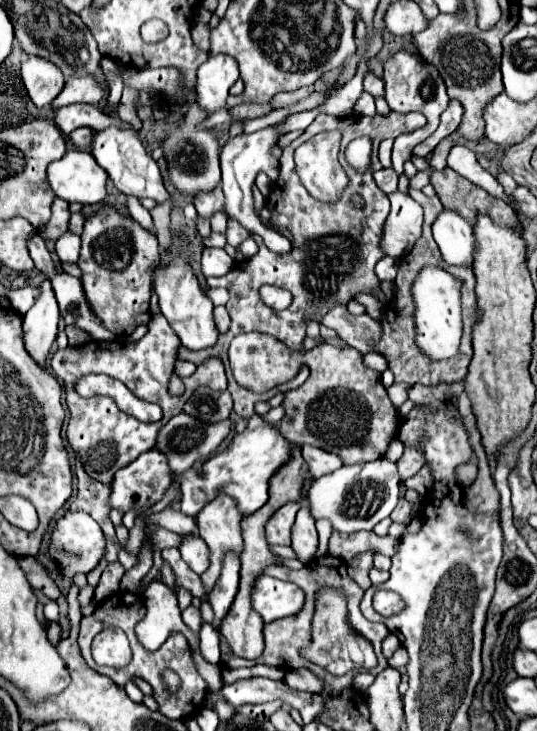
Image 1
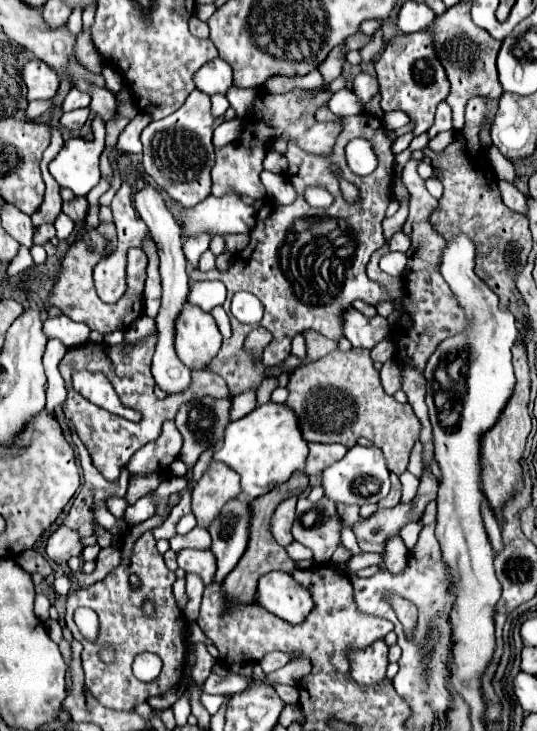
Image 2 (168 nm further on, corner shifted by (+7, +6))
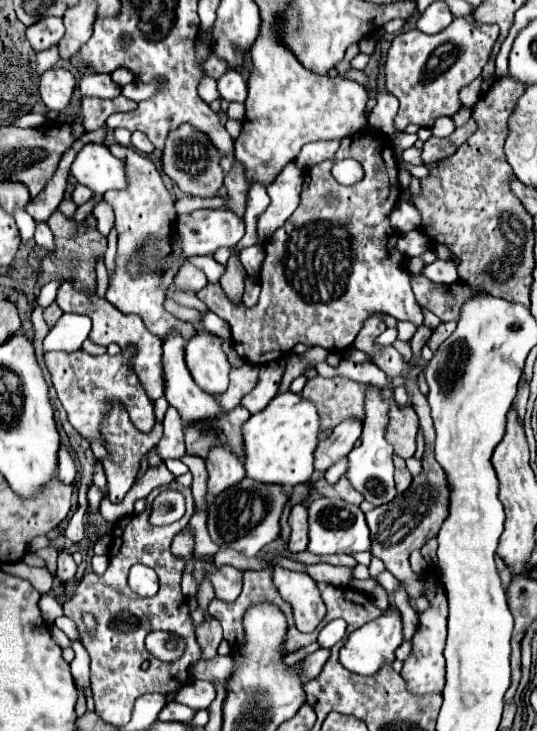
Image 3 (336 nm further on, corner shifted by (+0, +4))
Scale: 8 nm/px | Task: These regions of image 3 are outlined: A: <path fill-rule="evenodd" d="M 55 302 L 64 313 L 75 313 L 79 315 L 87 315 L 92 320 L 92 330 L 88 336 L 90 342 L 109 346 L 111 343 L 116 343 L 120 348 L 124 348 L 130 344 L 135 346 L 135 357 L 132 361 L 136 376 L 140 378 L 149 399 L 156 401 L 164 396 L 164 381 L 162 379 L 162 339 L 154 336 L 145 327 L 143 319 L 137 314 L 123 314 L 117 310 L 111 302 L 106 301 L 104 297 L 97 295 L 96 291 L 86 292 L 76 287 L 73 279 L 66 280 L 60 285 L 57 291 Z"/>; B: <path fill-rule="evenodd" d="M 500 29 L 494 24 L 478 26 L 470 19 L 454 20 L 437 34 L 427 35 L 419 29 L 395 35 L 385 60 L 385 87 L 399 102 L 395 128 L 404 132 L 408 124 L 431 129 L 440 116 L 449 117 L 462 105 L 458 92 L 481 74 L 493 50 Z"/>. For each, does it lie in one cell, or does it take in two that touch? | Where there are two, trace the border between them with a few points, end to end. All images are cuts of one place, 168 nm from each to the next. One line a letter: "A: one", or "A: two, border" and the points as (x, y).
A: one
B: one

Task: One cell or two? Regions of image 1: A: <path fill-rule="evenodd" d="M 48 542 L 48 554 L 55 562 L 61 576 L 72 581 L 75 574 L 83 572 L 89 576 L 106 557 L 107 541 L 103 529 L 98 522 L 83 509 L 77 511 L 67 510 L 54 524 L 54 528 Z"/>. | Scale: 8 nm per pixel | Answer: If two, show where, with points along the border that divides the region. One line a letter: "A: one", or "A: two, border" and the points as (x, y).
A: one

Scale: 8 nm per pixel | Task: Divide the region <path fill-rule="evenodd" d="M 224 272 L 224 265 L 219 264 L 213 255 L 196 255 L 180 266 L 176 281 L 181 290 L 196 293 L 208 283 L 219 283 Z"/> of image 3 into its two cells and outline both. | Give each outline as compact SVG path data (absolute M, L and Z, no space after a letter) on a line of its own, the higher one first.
M196 255L189 257L187 260L207 275L208 283L219 283L221 275L225 272L224 265L219 264L219 262L213 258L213 255Z
M188 260L180 266L176 281L181 290L192 291L194 293L208 284L207 275Z

